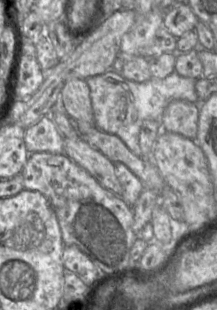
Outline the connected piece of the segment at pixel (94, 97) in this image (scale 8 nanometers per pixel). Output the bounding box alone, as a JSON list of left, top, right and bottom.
[85,69,200,157]

